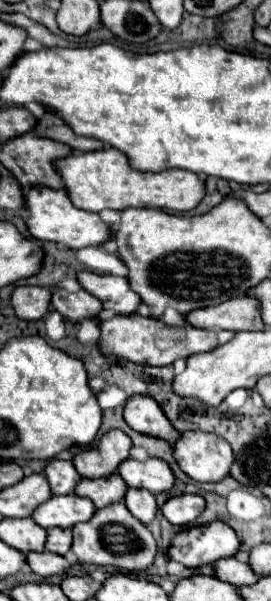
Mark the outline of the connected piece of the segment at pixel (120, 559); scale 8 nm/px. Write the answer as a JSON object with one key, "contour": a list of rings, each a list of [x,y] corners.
{"contour":[[[116,502],[98,510],[92,516],[92,520],[88,520],[86,524],[74,526],[72,532],[74,532],[72,552],[78,556],[78,564],[114,566],[126,572],[138,572],[138,570],[150,568],[158,554],[158,546],[152,532],[138,518],[130,514],[124,502]]]}

